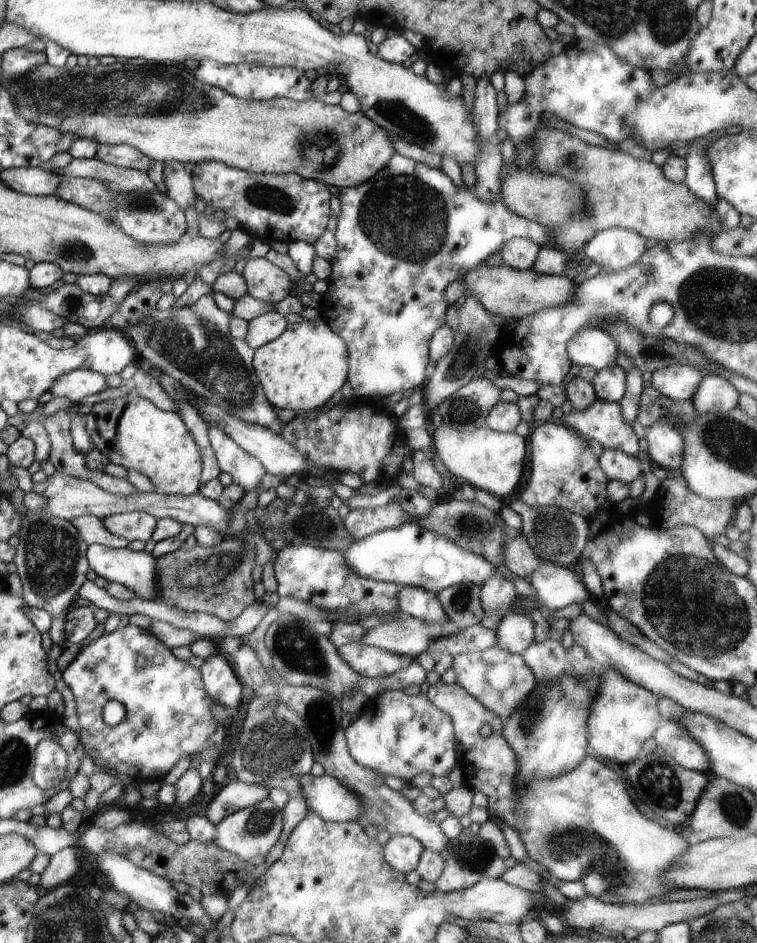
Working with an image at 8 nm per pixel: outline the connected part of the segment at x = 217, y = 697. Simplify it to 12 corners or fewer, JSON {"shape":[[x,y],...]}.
{"shape":[[221,653],[199,670],[214,702],[236,712],[242,684]]}

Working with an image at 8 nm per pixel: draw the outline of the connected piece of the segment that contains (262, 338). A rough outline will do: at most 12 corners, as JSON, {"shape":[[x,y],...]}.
{"shape":[[277,311],[248,322],[245,342],[254,350],[288,330],[286,316]]}

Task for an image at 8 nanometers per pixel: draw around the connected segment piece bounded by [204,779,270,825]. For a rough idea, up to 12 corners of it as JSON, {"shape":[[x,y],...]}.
{"shape":[[239,779],[222,787],[204,810],[218,825],[270,796]]}

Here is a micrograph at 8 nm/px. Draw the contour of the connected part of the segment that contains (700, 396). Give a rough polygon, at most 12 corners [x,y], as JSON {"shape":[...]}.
{"shape":[[707,374],[691,402],[698,413],[726,413],[740,392]]}

